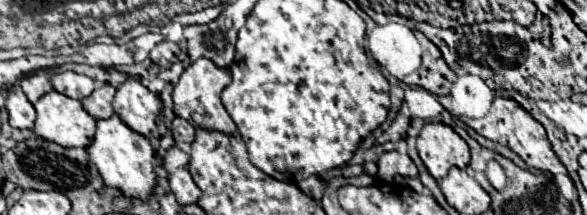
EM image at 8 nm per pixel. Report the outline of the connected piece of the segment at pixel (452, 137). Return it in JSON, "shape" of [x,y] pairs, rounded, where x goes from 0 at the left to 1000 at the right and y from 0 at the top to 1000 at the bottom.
{"shape":[[[753,567],[722,577],[719,614],[712,623],[709,688],[729,800],[743,837],[756,828],[767,772],[794,781],[801,753],[797,670],[767,586]]]}

